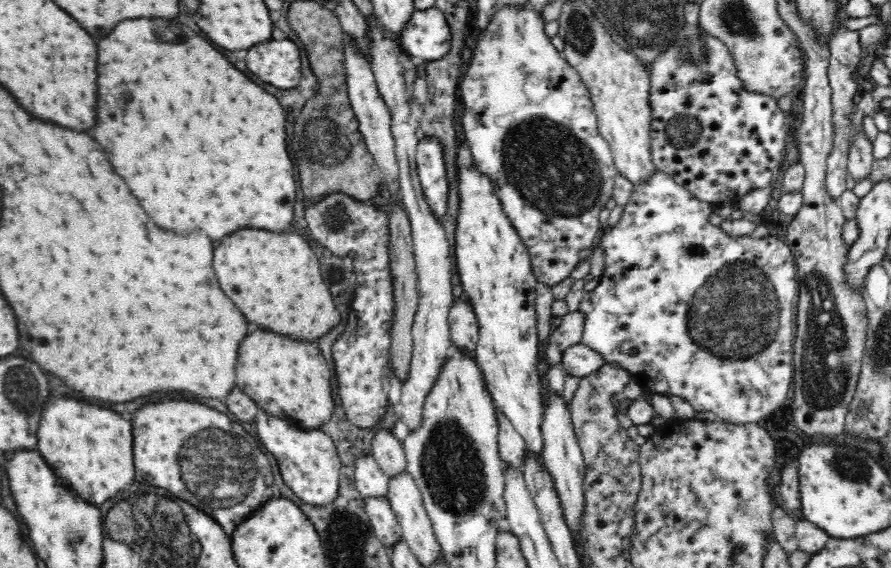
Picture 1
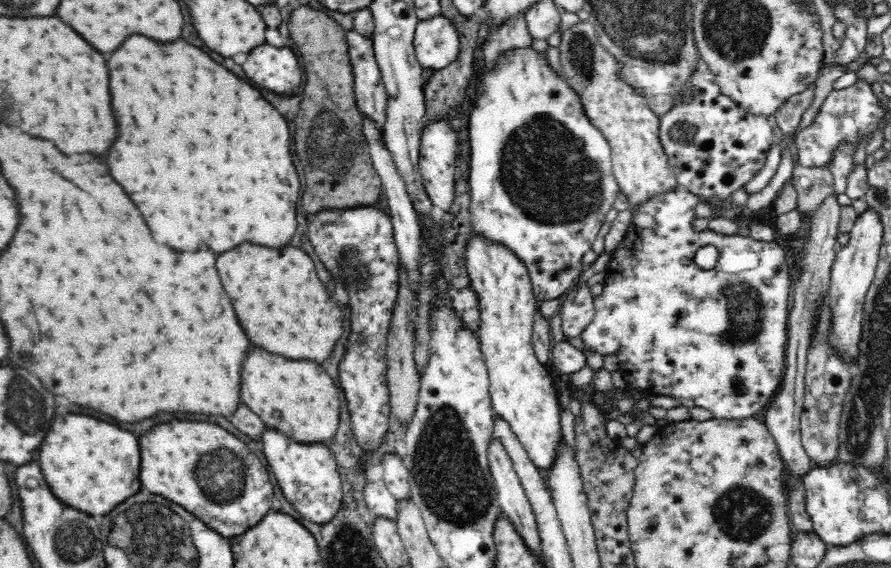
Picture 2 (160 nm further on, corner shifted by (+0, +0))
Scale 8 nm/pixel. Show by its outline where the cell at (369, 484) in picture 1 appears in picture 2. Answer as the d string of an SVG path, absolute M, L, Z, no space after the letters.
M384 481L367 482L364 488L363 496L366 507L372 514L372 517L382 517L397 522L398 500L388 491Z

